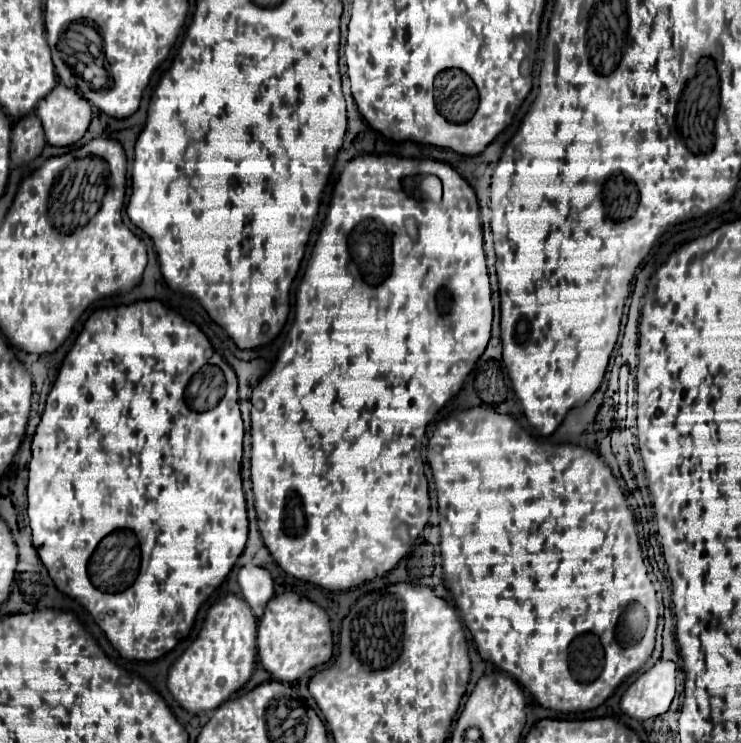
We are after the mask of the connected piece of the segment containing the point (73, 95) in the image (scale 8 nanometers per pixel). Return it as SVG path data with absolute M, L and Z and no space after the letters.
M56 85L48 97L38 103L36 115L44 125L48 143L64 147L82 139L92 119L92 105L74 89Z

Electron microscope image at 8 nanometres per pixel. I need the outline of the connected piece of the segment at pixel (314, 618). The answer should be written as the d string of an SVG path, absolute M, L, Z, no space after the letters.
M282 593L274 595L272 601L268 601L268 609L264 611L264 617L258 621L258 657L264 669L282 683L298 681L306 671L324 665L332 657L332 631L330 631L330 619L322 607L312 603L310 599L298 595L298 593Z

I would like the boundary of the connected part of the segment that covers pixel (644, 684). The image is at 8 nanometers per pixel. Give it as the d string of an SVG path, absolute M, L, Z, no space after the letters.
M658 659L652 669L642 673L622 695L620 709L632 719L646 721L670 709L676 695L676 663Z

